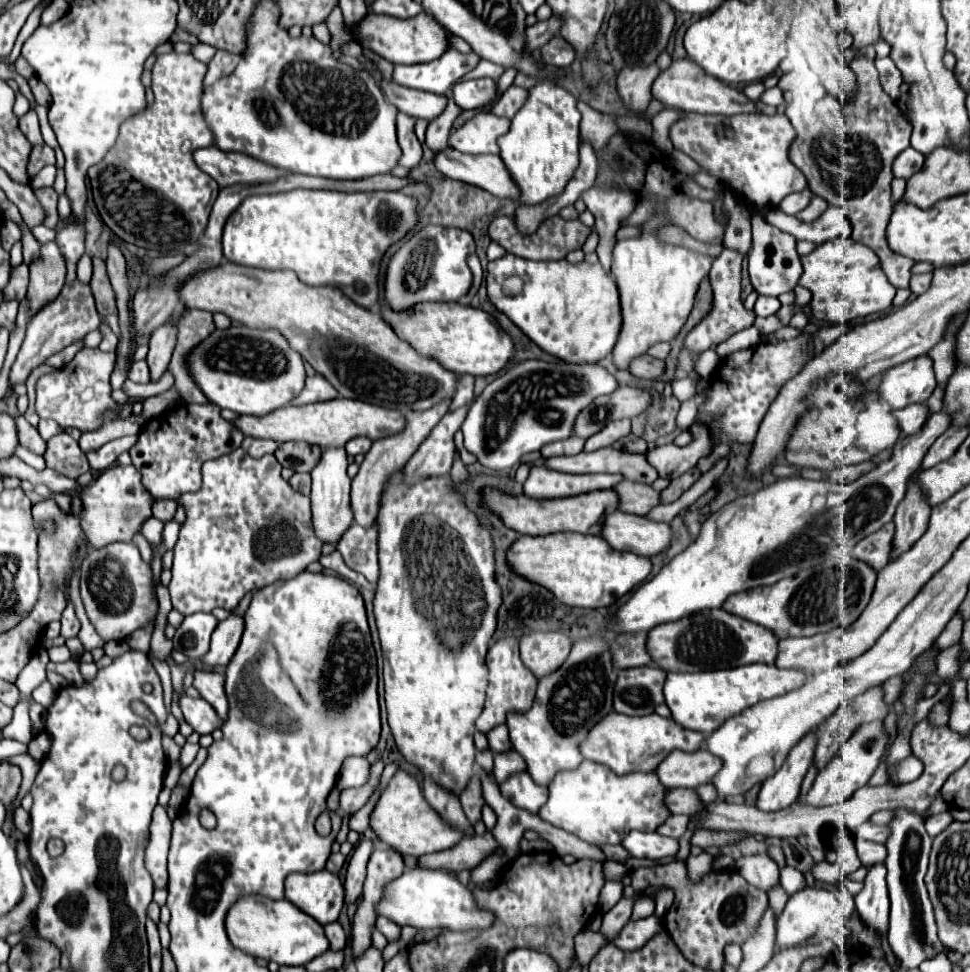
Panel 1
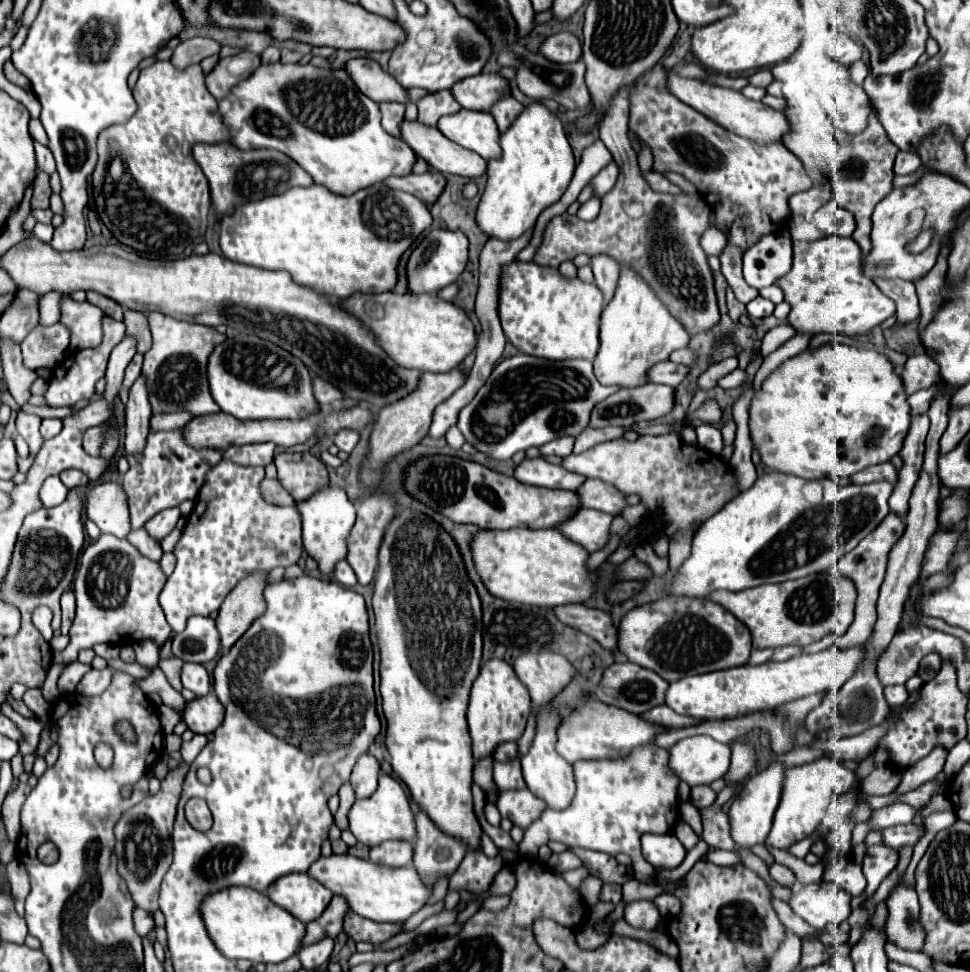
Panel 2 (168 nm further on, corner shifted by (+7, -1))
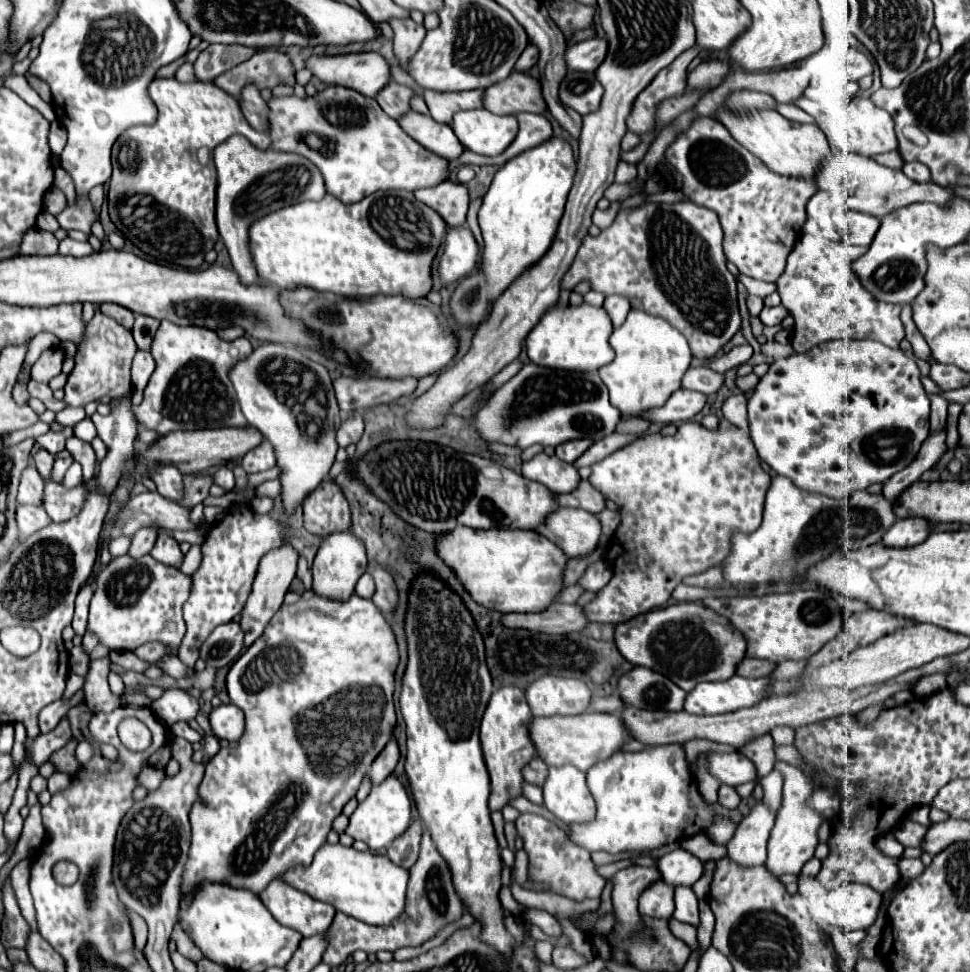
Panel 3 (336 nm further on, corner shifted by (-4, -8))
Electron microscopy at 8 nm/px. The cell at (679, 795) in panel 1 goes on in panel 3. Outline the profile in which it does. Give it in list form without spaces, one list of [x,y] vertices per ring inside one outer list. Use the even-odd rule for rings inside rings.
[[[721,785],[719,787],[719,805],[723,805],[725,809],[737,809],[737,805],[739,805],[739,795],[735,793],[735,789],[733,787],[729,787],[729,785]]]

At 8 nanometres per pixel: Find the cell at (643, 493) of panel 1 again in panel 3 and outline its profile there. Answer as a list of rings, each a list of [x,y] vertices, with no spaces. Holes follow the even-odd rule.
[[[581,481],[577,491],[571,491],[567,495],[557,495],[559,507],[579,507],[589,513],[601,513],[607,507],[607,497],[597,491],[589,481]]]

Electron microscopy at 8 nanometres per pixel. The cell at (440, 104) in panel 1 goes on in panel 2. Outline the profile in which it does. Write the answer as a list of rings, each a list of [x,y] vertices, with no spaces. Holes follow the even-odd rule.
[[[352,58],[344,64],[348,76],[364,96],[374,102],[408,102],[406,90],[372,58]]]

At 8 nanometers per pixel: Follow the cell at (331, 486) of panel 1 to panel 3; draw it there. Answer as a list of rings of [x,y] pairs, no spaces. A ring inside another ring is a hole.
[[[335,531],[321,541],[321,547],[315,555],[311,573],[313,573],[313,591],[329,599],[347,599],[355,591],[357,579],[367,571],[367,551],[365,543],[353,531]]]

